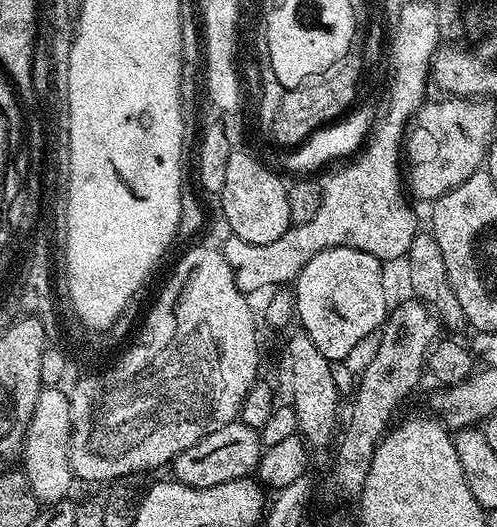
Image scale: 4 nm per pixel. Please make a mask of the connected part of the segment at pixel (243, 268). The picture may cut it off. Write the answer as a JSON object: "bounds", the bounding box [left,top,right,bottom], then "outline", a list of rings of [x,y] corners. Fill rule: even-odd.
{"bounds":[223,126,419,294],"outline":[[[403,126],[374,127],[360,151],[345,165],[350,164],[323,180],[319,211],[311,222],[293,224],[277,242],[267,242],[267,246],[248,244],[243,238],[230,235],[224,241],[223,251],[239,290],[246,294],[264,293],[278,286],[292,285],[303,266],[328,248],[363,250],[382,261],[408,257],[419,225],[412,206],[405,201],[402,168],[405,129]]]}

